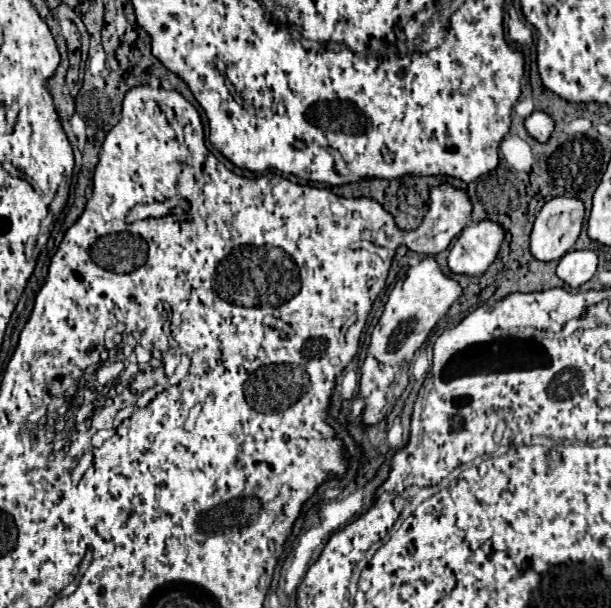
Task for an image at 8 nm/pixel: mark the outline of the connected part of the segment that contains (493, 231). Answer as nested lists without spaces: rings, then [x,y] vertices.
[[[482,219],[468,225],[456,239],[448,255],[448,267],[454,273],[482,275],[496,259],[504,241],[504,227],[498,221]]]

